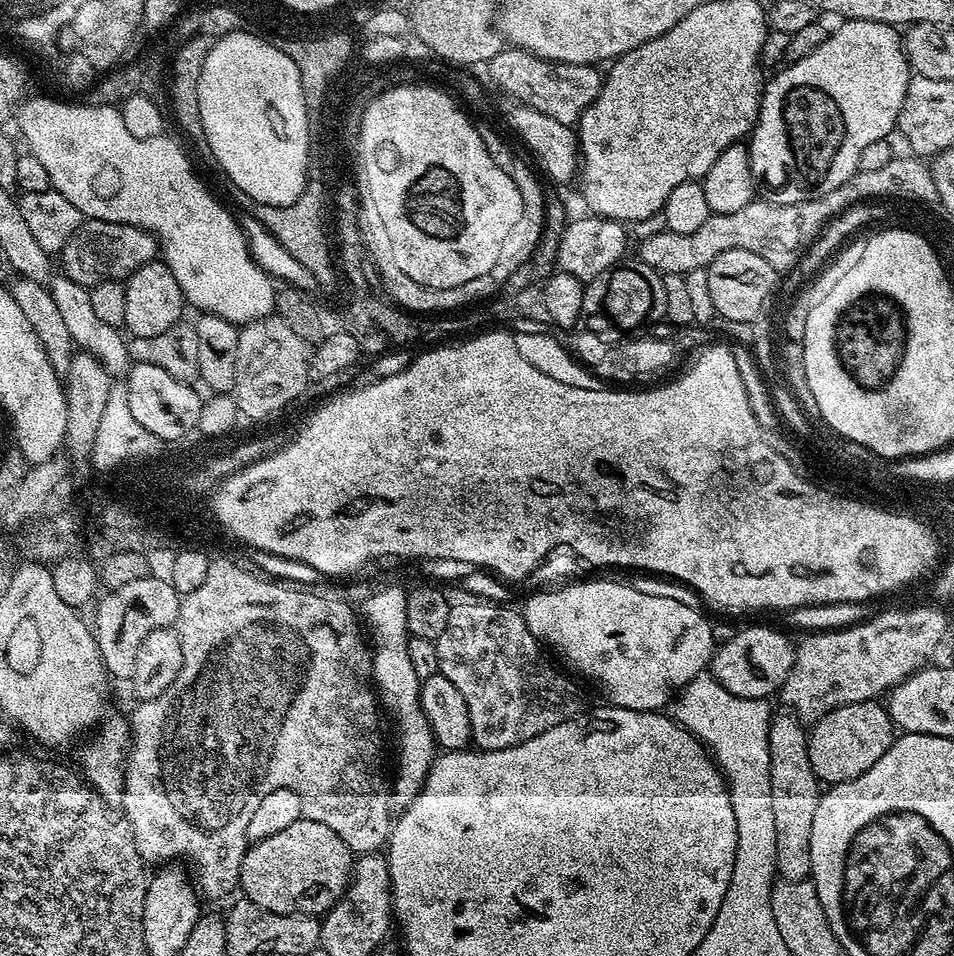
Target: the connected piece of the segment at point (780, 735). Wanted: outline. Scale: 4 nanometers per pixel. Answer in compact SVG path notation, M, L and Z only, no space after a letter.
M773 715L768 726L770 806L774 806L776 870L779 879L806 880L812 875L810 838L814 830L814 814L818 814L822 784L811 768L808 757L809 733L805 725L795 715L787 715Z

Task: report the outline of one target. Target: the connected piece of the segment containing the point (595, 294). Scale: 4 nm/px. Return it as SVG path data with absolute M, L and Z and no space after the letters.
M639 258L615 264L610 270L598 274L584 286L584 303L587 311L601 312L620 328L640 328L647 320L666 317L666 290L664 276Z

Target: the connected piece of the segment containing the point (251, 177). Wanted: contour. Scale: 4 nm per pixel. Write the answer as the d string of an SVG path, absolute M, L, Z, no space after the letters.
M229 32L227 35L219 37L213 43L208 52L206 62L202 66L202 78L198 82L198 106L200 107L200 117L204 127L204 144L212 151L214 159L220 163L220 168L252 199L256 204L269 204L270 206L286 206L293 204L303 193L308 185L310 155L308 137L308 116L306 98L302 92L302 84L299 82L298 67L280 49L276 49L273 44L268 44L263 35L250 32Z

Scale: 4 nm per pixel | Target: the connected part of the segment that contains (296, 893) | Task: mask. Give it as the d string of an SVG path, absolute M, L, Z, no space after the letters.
M301 818L294 826L286 826L282 834L255 841L245 851L238 888L250 902L274 914L293 912L298 916L320 918L345 899L353 863L354 853L330 826Z

